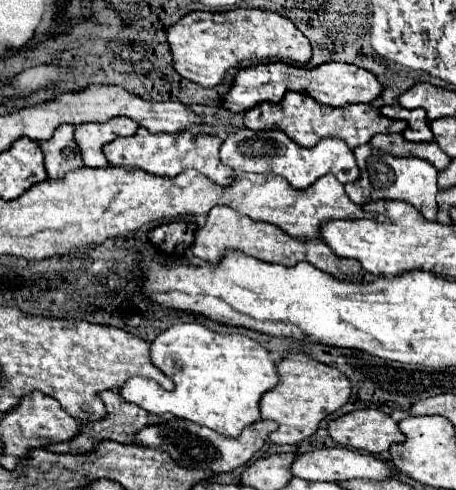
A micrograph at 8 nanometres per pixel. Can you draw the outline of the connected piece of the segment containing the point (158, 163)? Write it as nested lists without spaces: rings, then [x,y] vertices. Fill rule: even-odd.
[[[139,127],[131,137],[119,137],[103,147],[103,155],[107,157],[109,165],[129,165],[143,169],[153,175],[161,177],[175,177],[187,169],[197,169],[205,177],[209,177],[217,185],[231,185],[235,179],[235,171],[219,161],[219,147],[221,139],[213,135],[191,135],[189,131],[183,133],[149,133],[147,129]]]

